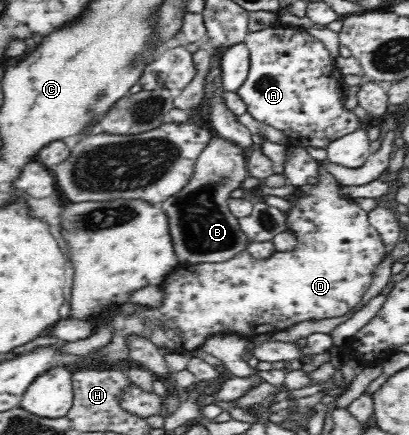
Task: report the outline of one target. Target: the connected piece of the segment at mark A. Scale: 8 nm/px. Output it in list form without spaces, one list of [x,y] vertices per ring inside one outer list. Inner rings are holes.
[[[280,24],[268,29],[249,32],[245,45],[250,51],[250,67],[247,81],[237,89],[242,101],[245,101],[248,112],[257,121],[263,121],[279,131],[283,131],[291,146],[302,148],[315,147],[326,149],[329,143],[354,131],[359,131],[369,120],[361,120],[351,109],[347,109],[347,94],[339,85],[340,74],[335,59],[325,47],[313,38],[306,30],[286,28]]]

